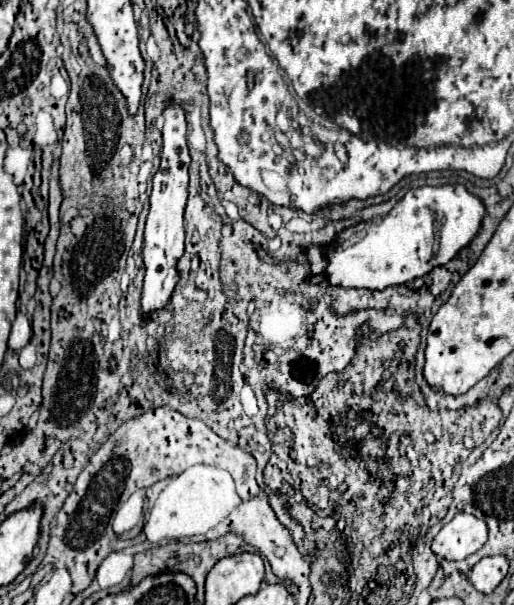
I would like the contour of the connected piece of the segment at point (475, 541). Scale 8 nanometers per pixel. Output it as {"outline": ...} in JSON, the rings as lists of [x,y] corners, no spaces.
{"outline":[[[458,513],[432,541],[438,559],[464,559],[476,553],[488,537],[488,525],[470,513]]]}

